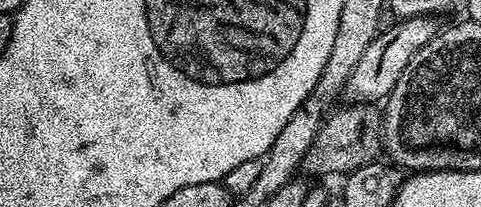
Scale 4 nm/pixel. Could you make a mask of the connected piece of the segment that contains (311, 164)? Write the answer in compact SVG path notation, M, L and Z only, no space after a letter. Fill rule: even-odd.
M357 101L347 104L339 110L333 109L320 125L318 136L314 136L314 144L310 144L310 152L300 164L303 173L313 174L313 179L320 180L323 174L340 174L347 176L366 164L377 161L382 154L382 110L371 101Z

